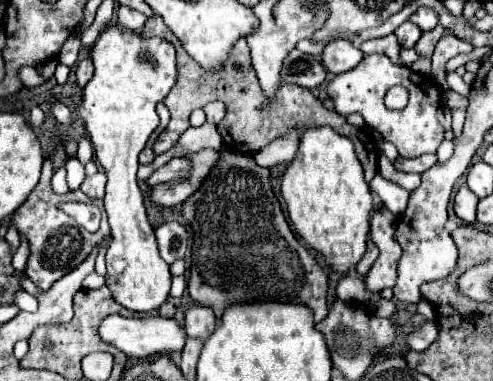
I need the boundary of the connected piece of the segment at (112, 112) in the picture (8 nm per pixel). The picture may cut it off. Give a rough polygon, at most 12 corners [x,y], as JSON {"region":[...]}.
{"region":[[109,21],[75,117],[109,177],[105,281],[169,299],[137,157],[177,83],[175,47]]}

